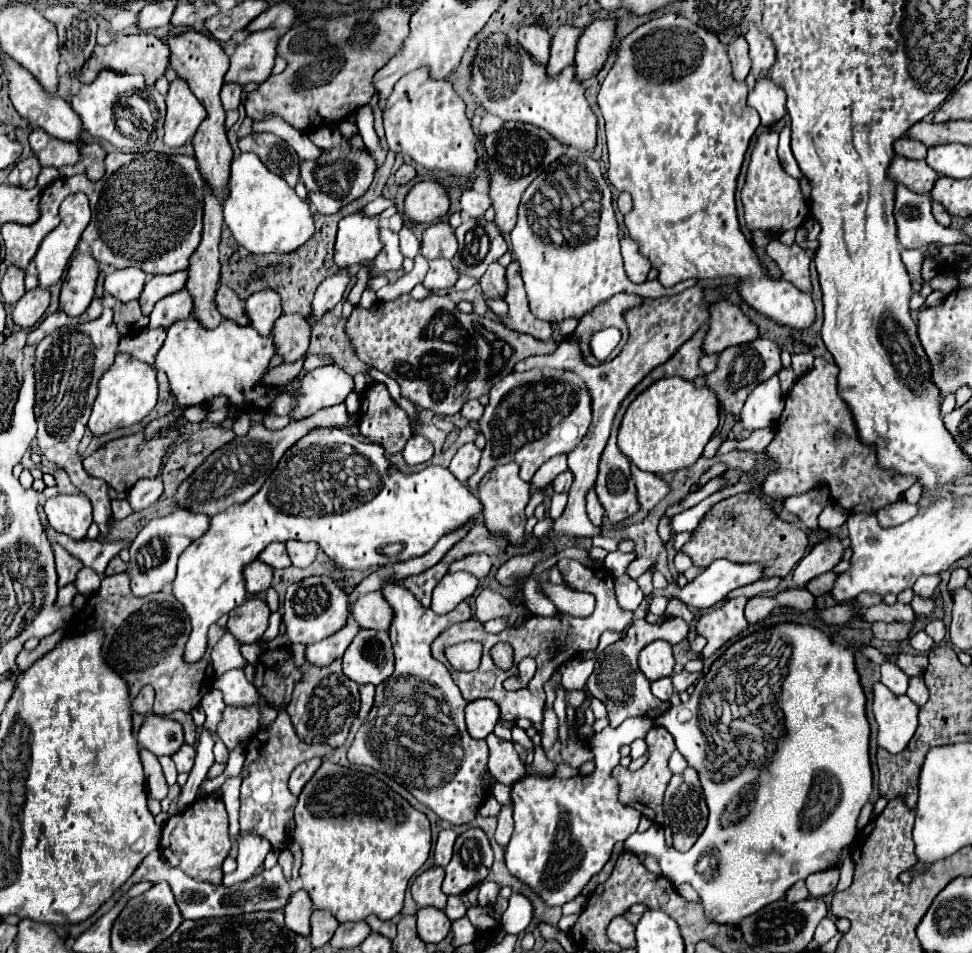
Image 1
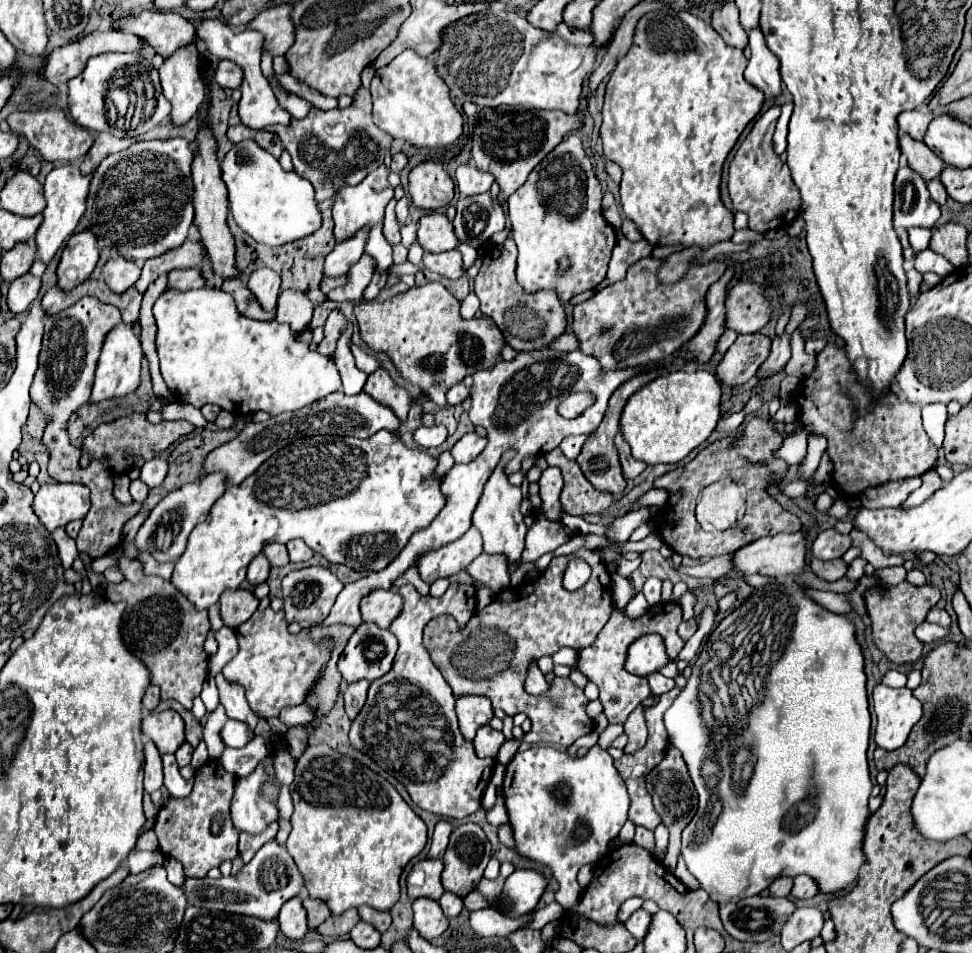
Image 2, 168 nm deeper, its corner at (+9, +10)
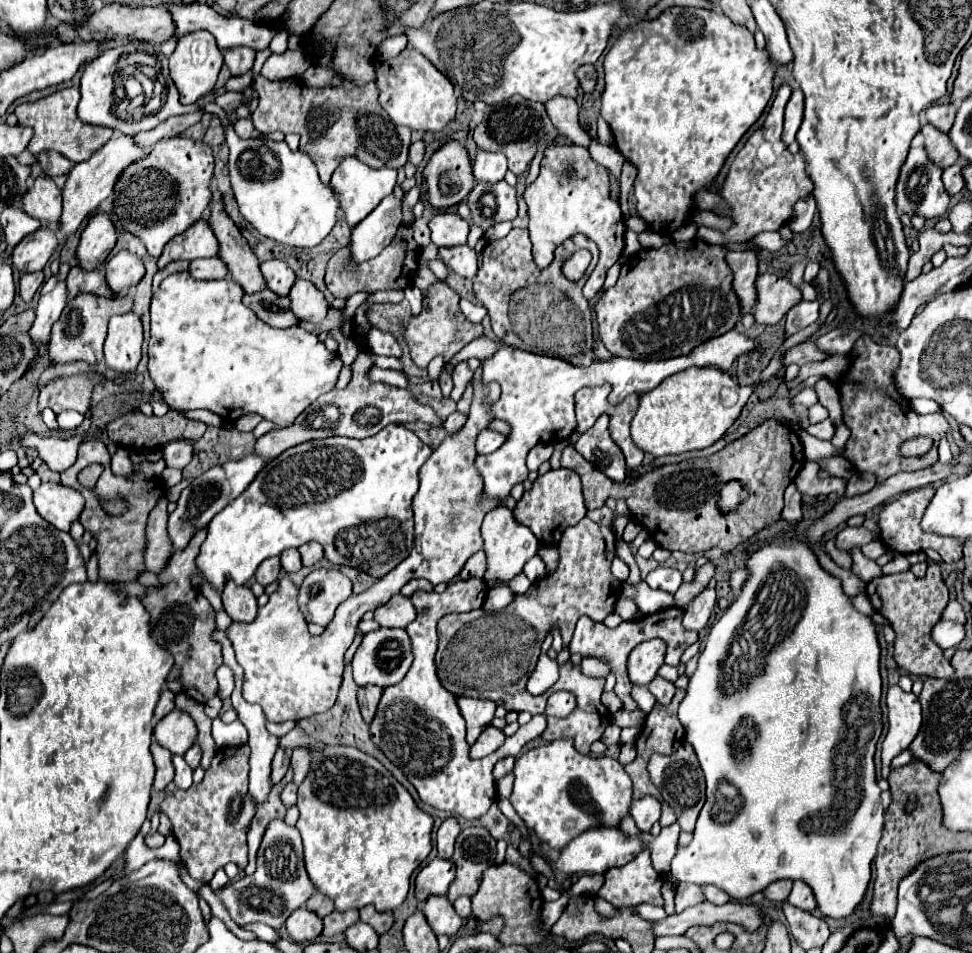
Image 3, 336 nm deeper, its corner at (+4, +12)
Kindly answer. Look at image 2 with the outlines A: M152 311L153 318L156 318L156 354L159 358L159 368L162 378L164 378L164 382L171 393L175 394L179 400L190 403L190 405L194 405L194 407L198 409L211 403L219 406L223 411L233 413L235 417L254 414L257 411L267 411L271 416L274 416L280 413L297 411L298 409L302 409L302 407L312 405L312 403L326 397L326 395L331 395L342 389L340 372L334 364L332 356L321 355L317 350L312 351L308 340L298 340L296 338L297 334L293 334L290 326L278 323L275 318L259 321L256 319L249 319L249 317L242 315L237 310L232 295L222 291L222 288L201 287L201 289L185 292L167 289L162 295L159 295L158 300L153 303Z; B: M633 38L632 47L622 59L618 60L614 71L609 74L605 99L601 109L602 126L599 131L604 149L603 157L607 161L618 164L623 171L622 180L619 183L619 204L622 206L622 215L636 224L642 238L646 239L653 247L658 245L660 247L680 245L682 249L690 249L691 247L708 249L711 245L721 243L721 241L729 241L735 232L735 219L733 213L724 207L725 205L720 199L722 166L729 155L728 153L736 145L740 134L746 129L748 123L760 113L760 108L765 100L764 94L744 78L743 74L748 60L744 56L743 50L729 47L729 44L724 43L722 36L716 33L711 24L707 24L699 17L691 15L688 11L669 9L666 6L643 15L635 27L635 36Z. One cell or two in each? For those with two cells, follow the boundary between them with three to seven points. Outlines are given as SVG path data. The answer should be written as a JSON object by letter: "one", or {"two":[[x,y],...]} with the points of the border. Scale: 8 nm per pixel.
{"A":"one","B":"one"}

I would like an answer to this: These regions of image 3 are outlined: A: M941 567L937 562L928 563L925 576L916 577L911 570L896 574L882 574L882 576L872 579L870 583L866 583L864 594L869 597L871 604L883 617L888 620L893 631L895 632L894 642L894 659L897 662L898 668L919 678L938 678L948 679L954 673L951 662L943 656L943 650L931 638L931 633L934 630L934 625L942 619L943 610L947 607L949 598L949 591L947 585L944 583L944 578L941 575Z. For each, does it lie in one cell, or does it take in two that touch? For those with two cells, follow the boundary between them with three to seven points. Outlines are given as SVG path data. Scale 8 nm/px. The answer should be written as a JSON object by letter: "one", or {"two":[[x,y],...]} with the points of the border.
{"A":"one"}

